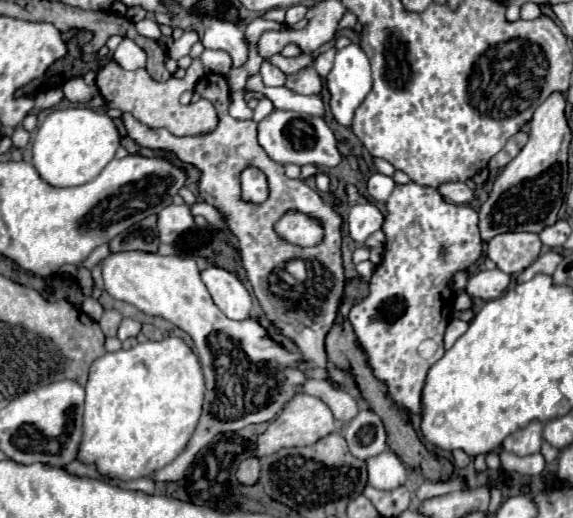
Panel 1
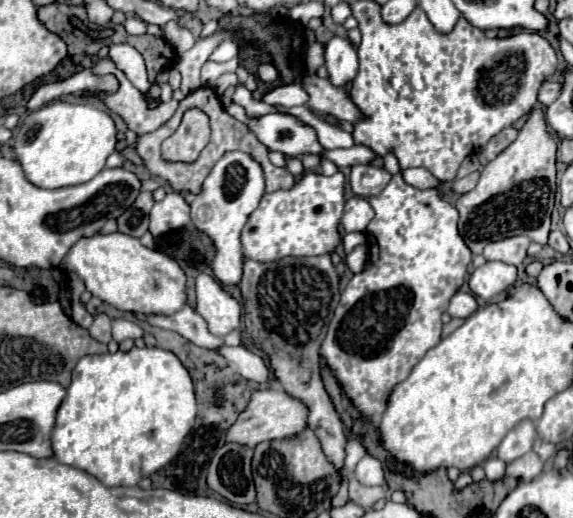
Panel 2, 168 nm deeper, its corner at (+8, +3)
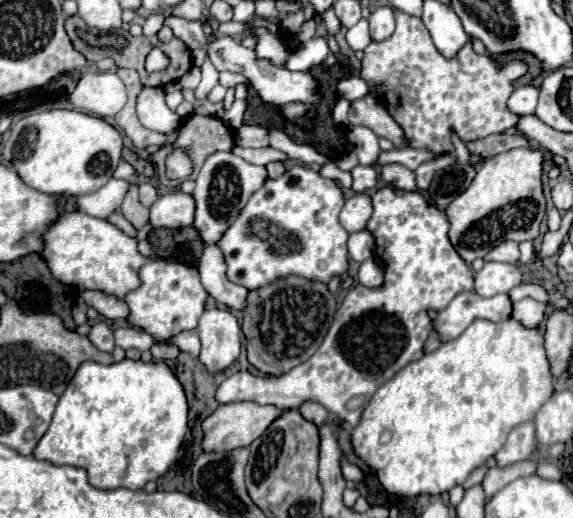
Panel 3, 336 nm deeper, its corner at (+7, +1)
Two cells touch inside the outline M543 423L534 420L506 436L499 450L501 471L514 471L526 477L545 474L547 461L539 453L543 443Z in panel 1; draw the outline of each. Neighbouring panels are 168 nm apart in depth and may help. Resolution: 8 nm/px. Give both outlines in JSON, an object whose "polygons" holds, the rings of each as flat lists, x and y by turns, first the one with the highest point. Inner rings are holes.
{"polygons":[[[534,420,526,427,506,436,501,448,518,456,532,455,540,451,543,443,543,423]],[[505,449,499,450,499,458,501,461,501,471,514,471,526,477,537,477,545,474,547,461,539,452,532,455,518,456,510,453]]]}

